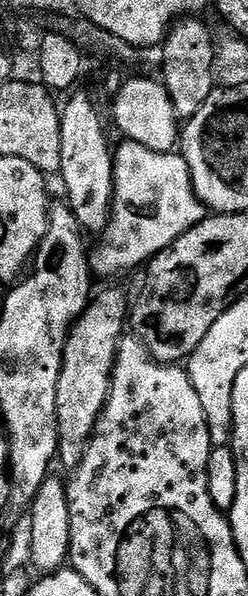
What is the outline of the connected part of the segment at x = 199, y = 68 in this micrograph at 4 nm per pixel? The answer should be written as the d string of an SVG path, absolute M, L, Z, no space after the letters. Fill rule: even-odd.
M201 18L174 19L170 29L165 33L162 47L160 71L165 71L163 83L171 94L175 114L182 121L190 120L207 102L215 87L212 80L212 59L215 58L215 35Z

